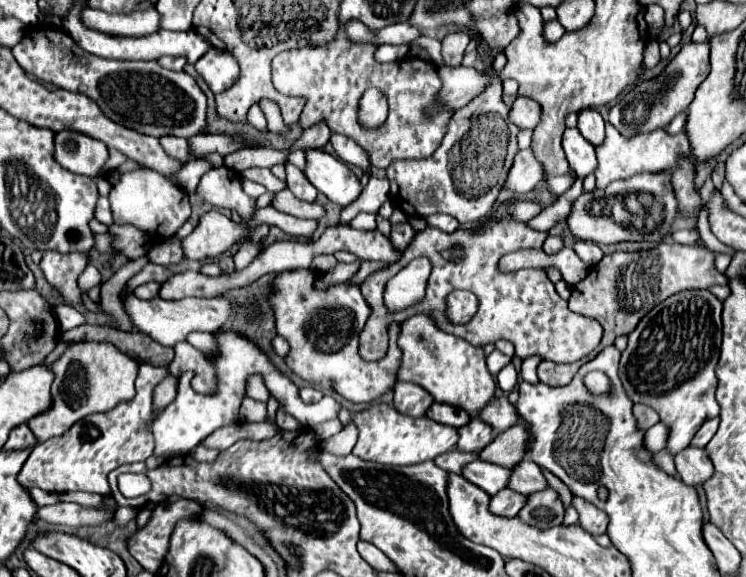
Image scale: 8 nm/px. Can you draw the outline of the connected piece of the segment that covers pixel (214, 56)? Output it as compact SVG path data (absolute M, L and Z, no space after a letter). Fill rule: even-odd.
M210 48L202 60L196 62L196 72L208 82L214 94L220 94L238 78L238 62L230 52Z

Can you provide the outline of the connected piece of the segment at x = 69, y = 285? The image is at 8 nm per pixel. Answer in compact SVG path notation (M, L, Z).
M46 252L42 256L40 268L48 280L48 284L60 294L66 304L82 302L82 290L76 284L82 266L88 264L88 254L58 254Z

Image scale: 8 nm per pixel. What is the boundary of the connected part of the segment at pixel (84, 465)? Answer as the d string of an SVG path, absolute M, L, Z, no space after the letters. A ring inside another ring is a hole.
M140 364L140 372L136 378L136 396L130 402L122 402L110 412L102 414L90 414L82 418L82 422L76 422L66 434L58 438L50 438L46 442L40 442L28 460L24 462L24 468L18 474L18 482L24 488L42 488L46 492L70 492L70 490L82 490L82 492L94 492L102 496L110 496L108 486L108 474L130 462L144 462L148 456L152 456L152 434L146 430L146 424L152 420L152 392L154 386L168 374L162 366L150 366Z

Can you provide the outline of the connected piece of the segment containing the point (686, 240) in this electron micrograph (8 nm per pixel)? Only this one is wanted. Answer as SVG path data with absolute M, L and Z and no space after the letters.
M697 228L674 231L671 235L676 242L685 245L695 244L698 238L700 237Z

